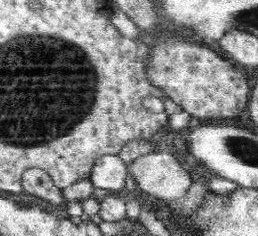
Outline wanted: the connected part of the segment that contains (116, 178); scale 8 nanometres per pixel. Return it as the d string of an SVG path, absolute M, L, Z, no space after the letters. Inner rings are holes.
M105 154L94 162L89 179L94 187L114 192L125 187L126 176L128 176L128 167L124 161L116 154Z

